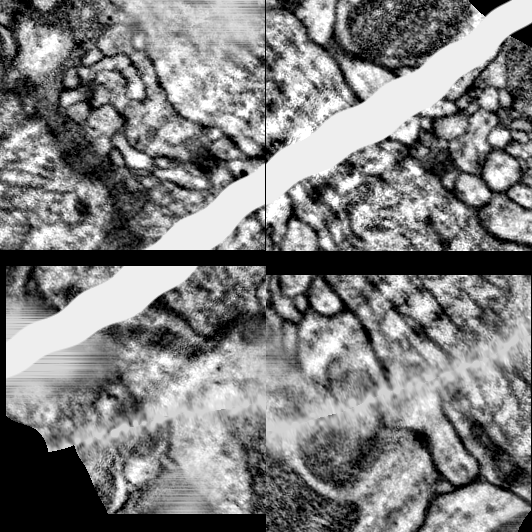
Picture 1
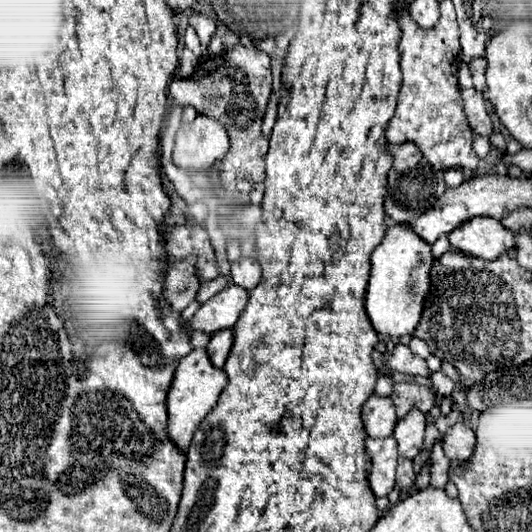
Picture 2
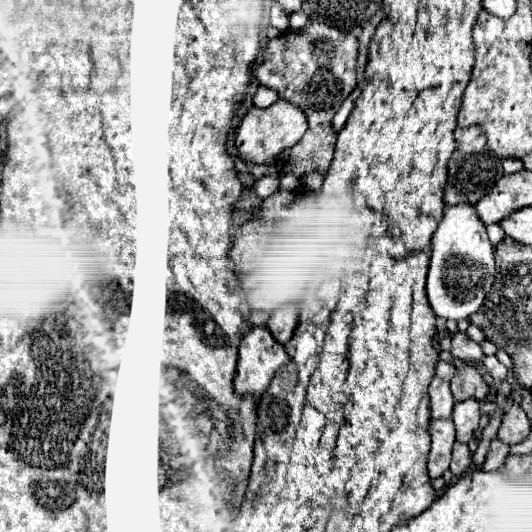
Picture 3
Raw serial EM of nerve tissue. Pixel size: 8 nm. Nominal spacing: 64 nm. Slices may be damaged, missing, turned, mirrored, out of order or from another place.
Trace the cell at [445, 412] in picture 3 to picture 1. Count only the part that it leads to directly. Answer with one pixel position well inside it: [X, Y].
[472, 189]

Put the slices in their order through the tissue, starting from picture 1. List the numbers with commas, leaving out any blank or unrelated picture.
1, 2, 3

